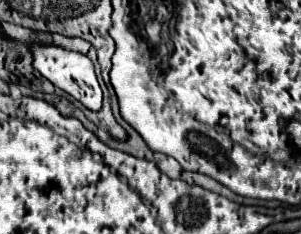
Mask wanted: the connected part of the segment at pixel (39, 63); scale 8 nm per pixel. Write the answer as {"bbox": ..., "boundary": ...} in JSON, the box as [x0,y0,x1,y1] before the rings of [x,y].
{"bbox":[30,43,102,111],"boundary":[[[36,43],[30,49],[34,51],[34,69],[42,77],[46,77],[50,83],[60,87],[68,95],[72,95],[86,109],[90,109],[90,111],[100,111],[102,109],[102,89],[96,81],[94,65],[86,55],[76,53],[76,51],[68,51],[68,49],[62,49],[62,47],[44,47],[44,45],[36,45]]]}

